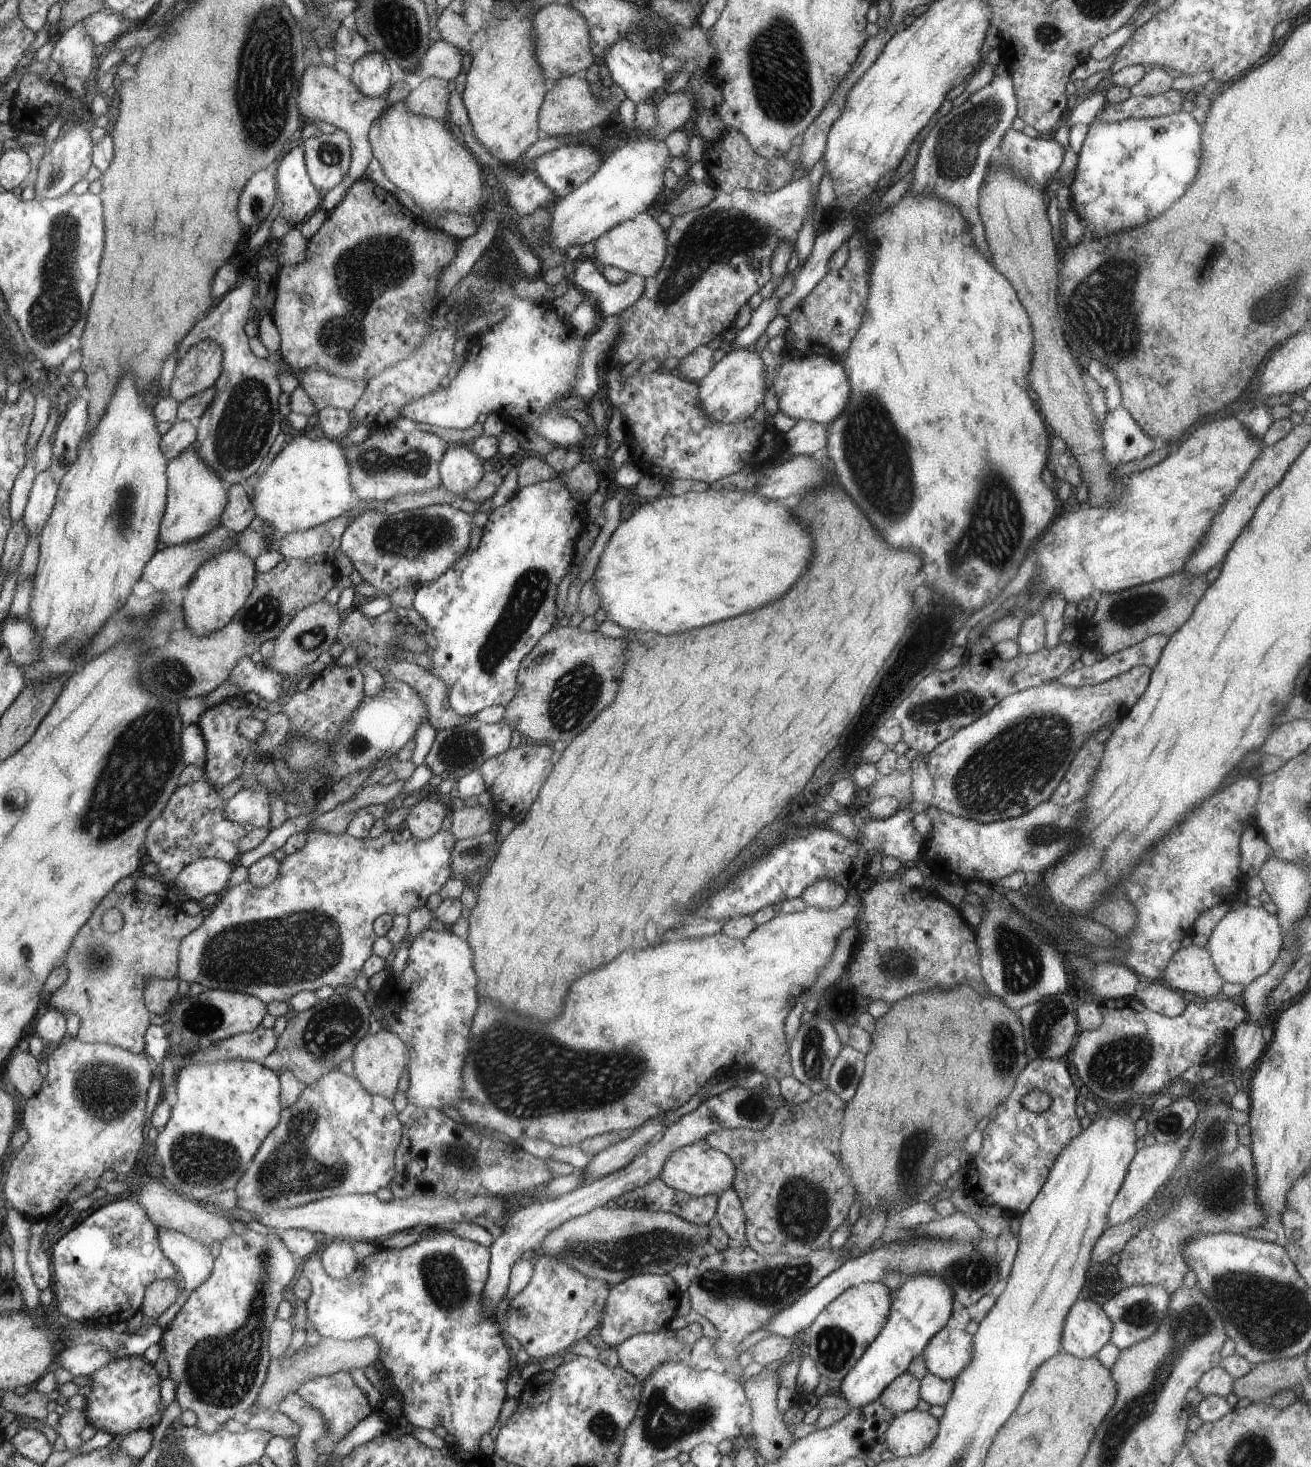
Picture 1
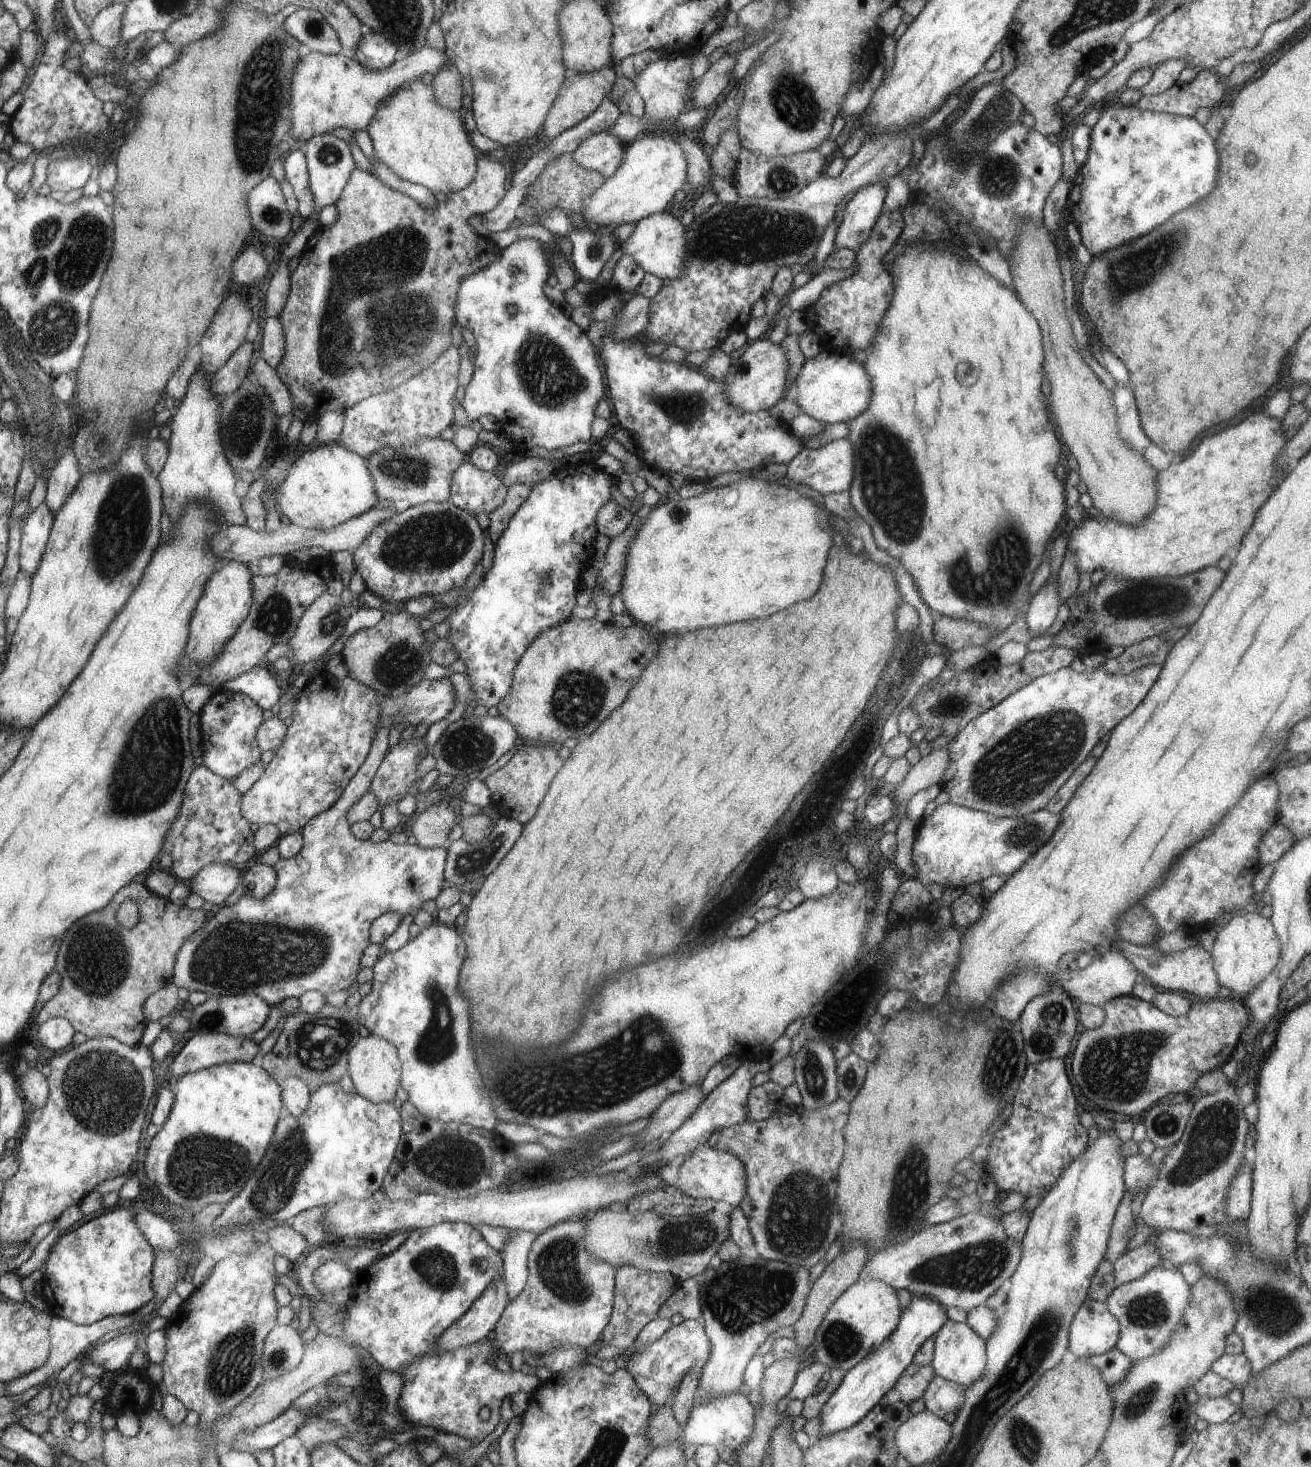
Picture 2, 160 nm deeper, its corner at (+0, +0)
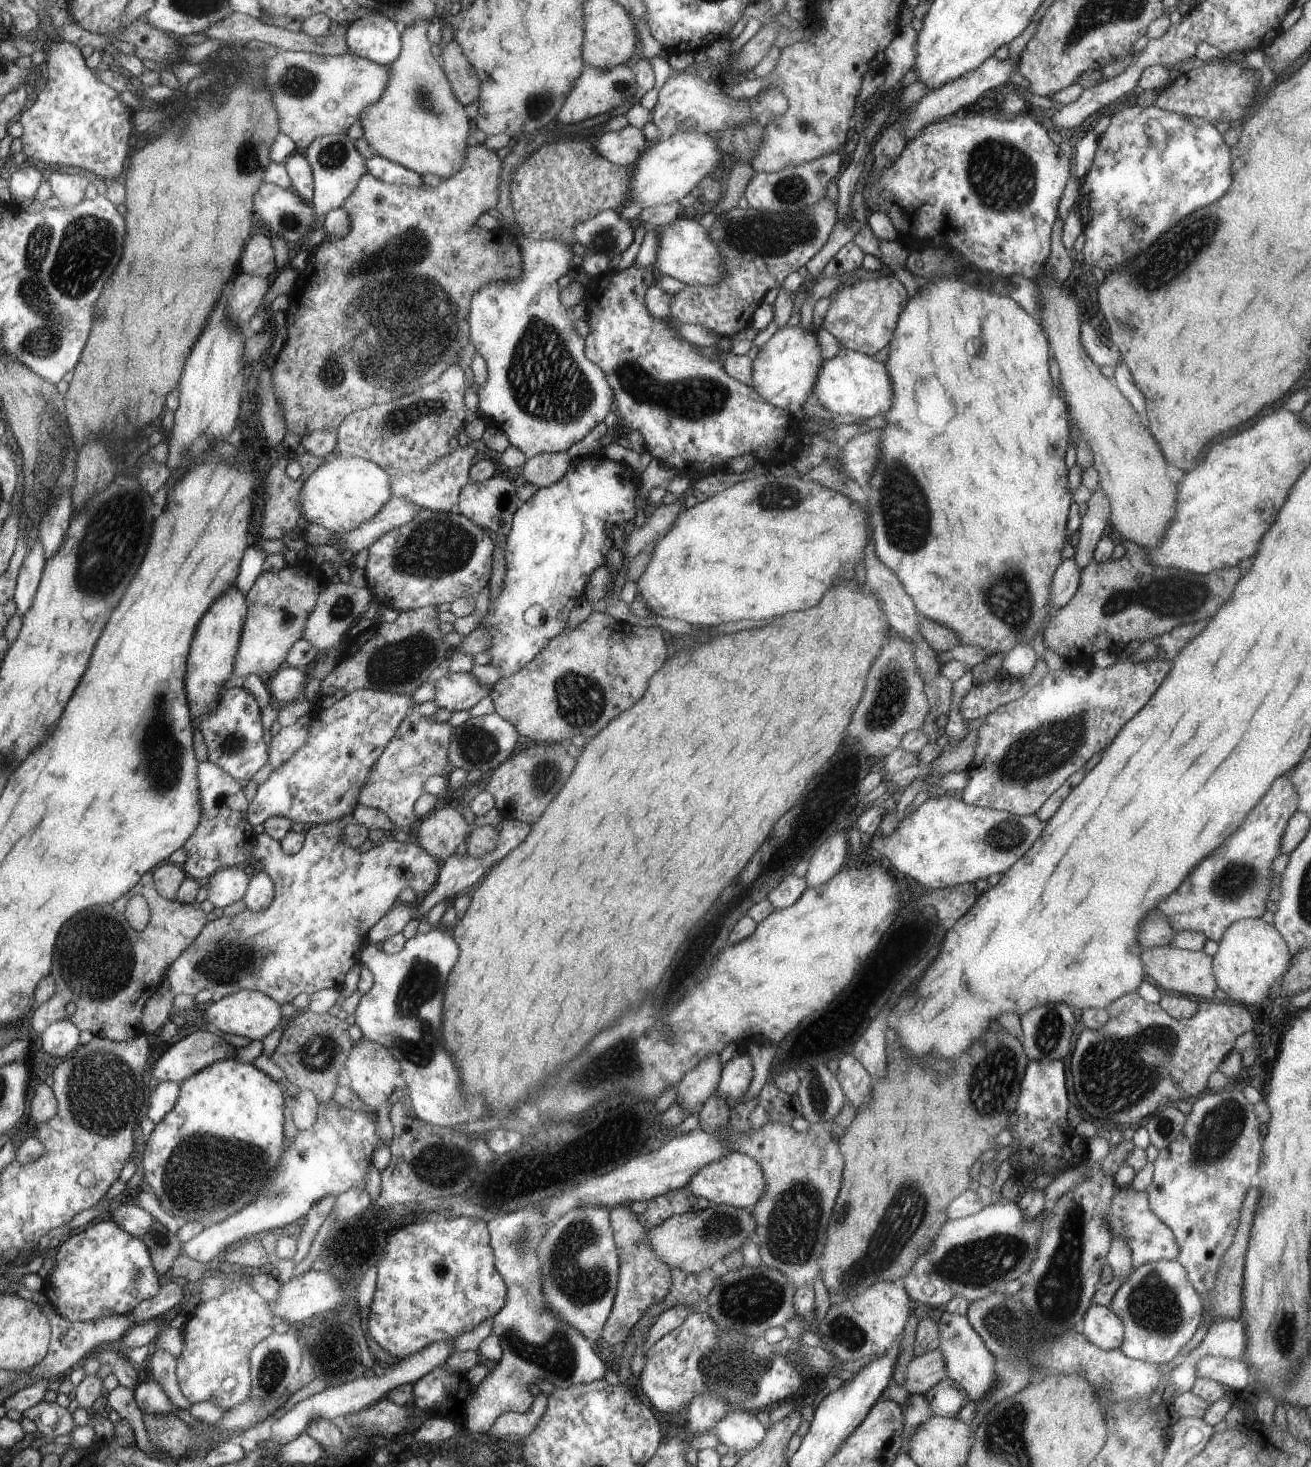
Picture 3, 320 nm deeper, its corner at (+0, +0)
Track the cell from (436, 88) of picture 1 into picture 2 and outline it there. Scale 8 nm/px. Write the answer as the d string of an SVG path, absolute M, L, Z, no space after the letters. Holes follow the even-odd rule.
M454 62L441 66L435 75L432 86L435 88L435 98L446 108L462 111L462 75Z

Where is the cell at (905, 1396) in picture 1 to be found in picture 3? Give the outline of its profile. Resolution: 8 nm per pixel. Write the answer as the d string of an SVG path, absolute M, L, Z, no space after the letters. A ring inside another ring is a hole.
M940 1349L915 1356L908 1364L903 1387L910 1395L925 1395L947 1377L945 1360Z

